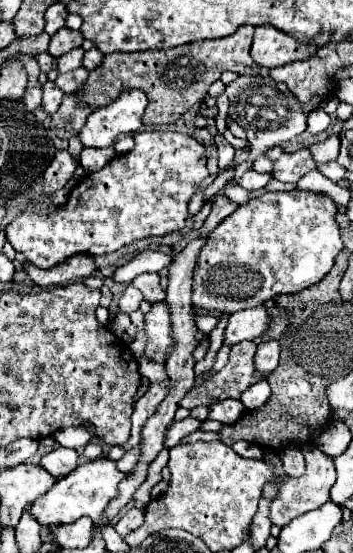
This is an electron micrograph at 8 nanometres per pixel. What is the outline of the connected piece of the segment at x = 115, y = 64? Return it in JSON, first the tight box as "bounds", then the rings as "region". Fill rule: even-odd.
{"bounds":[78,25,254,125],"region":[[[242,25],[236,33],[220,39],[204,39],[186,43],[174,49],[150,49],[136,53],[112,53],[106,55],[104,63],[90,71],[86,87],[78,91],[80,101],[92,109],[108,105],[122,89],[142,89],[148,95],[148,107],[144,113],[144,125],[174,123],[194,103],[202,103],[208,87],[220,79],[224,71],[244,75],[254,65],[250,57],[250,45],[254,37],[252,25]]]}

